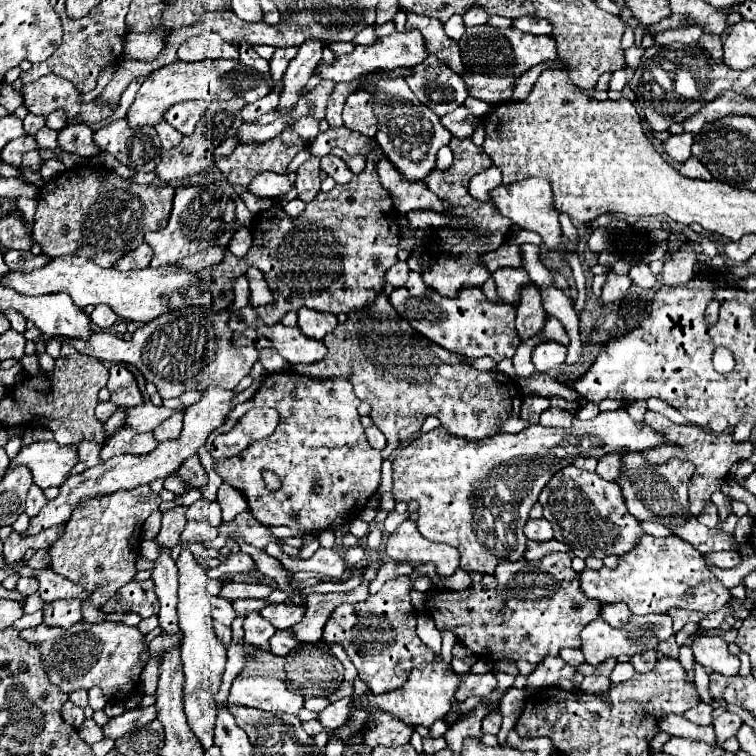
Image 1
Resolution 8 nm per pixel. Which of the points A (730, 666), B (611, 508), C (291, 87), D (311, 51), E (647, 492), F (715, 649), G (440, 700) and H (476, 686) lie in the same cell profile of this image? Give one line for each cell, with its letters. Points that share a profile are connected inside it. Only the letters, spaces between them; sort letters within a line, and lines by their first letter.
A F
B
C D
E
G
H

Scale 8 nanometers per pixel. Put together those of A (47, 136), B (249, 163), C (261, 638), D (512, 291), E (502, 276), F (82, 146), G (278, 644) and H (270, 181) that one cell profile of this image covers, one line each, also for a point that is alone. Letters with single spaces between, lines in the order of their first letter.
A
B
C
D E
F
G
H

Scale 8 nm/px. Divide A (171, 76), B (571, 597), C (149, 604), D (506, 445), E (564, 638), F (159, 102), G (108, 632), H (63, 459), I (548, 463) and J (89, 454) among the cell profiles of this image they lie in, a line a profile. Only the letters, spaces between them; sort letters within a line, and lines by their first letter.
A F
B E
C
D I
G
H
J

